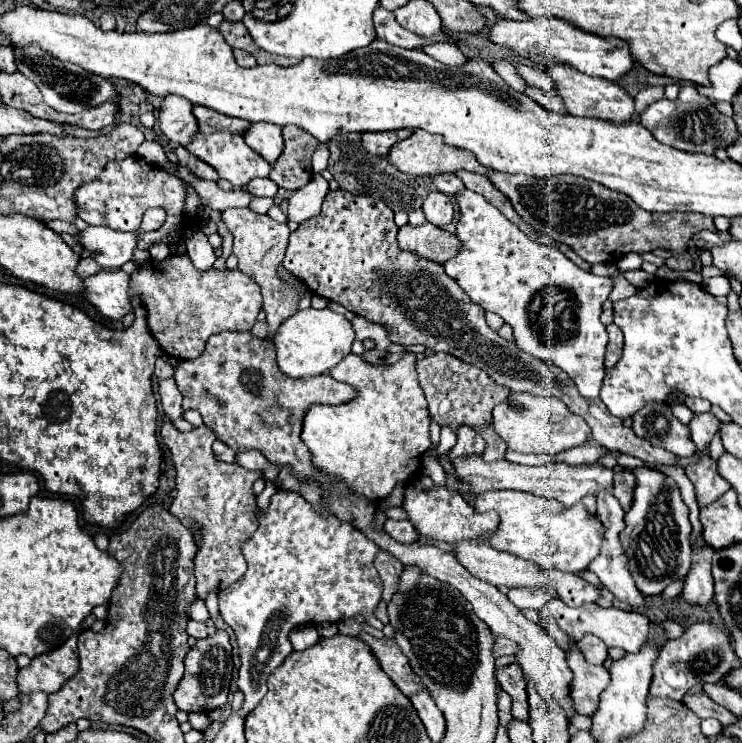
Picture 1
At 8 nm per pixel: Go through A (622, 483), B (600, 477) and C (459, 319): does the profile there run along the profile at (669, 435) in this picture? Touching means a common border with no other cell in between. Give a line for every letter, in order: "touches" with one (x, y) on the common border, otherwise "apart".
A: apart
B: apart
C: touches (652, 443)

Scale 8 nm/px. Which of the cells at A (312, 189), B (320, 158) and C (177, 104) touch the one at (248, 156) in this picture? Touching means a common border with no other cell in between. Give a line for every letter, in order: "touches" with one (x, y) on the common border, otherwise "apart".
A: apart
B: apart
C: touches (192, 139)

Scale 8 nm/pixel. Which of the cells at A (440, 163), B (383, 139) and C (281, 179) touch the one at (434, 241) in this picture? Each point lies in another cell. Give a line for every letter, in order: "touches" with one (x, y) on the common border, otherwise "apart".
A: apart
B: apart
C: apart

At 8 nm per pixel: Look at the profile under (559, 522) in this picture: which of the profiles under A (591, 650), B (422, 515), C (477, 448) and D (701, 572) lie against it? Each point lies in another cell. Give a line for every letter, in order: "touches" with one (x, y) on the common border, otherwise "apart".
A: apart
B: touches (486, 511)
C: apart
D: apart

